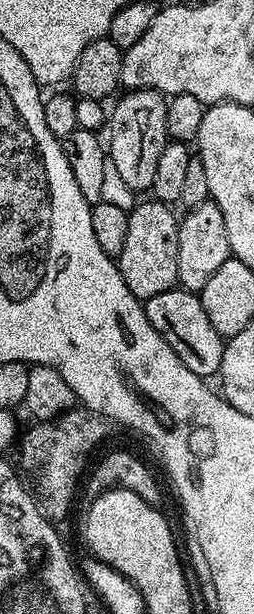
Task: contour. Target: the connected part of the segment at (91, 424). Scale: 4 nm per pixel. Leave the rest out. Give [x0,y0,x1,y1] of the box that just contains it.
[18,407,109,523]

